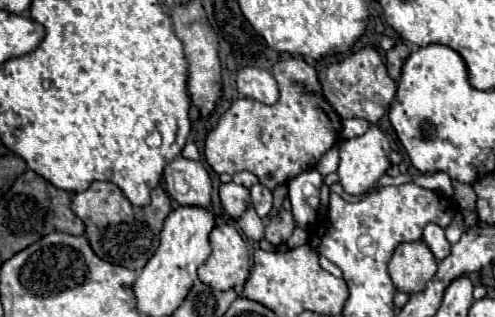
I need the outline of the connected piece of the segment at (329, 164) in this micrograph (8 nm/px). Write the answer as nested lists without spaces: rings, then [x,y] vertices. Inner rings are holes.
[[[334,145],[328,153],[322,155],[322,159],[318,161],[316,165],[316,171],[320,171],[322,175],[328,175],[328,173],[334,173],[338,169],[338,145]]]

